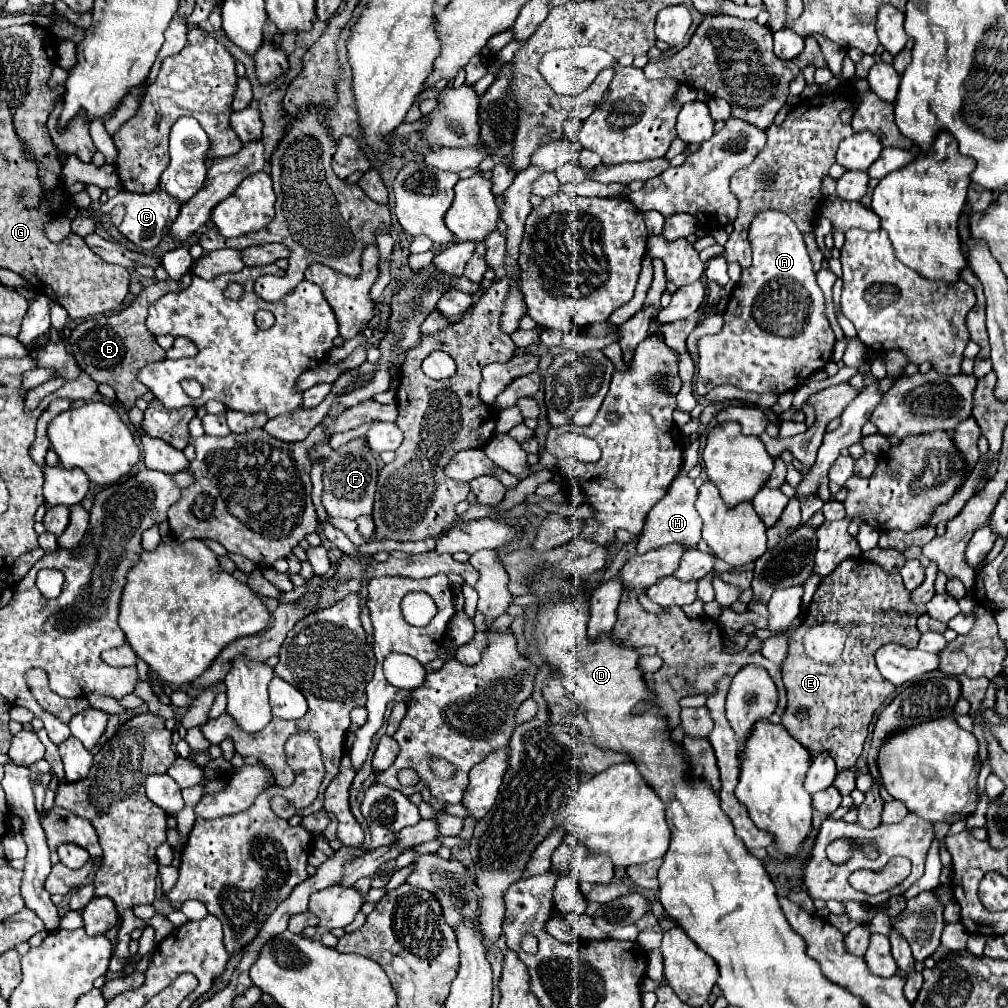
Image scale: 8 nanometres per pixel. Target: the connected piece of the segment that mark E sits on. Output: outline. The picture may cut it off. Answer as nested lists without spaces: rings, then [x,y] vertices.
[[[846,558],[828,576],[824,576],[818,590],[814,592],[802,626],[788,638],[788,654],[782,664],[782,680],[788,692],[788,706],[782,716],[782,726],[790,732],[790,736],[794,736],[806,750],[810,750],[812,756],[820,752],[830,754],[838,770],[854,766],[862,754],[862,746],[868,736],[868,724],[874,712],[882,706],[888,694],[896,690],[892,682],[876,672],[874,652],[886,642],[916,646],[920,640],[916,618],[924,612],[926,606],[914,604],[910,600],[910,592],[904,588],[900,576],[882,570],[874,562],[862,558]]]

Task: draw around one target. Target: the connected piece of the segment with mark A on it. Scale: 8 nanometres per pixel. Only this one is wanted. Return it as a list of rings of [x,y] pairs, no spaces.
[[[764,210],[754,218],[748,240],[754,260],[750,268],[742,270],[742,278],[730,294],[724,312],[724,328],[714,336],[702,336],[698,340],[698,378],[694,384],[698,396],[708,394],[718,384],[732,384],[740,390],[778,396],[794,390],[800,382],[808,380],[808,376],[822,370],[832,358],[836,336],[826,316],[826,298],[816,282],[816,272],[796,224],[784,212]]]

